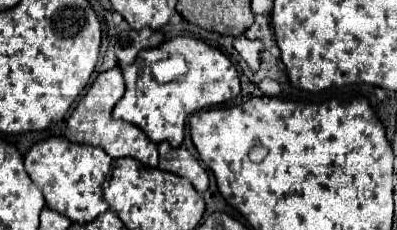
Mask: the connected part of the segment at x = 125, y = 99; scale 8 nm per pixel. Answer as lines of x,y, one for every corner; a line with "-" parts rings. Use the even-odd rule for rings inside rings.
188,36
172,38
172,40
164,42
160,48
142,50
136,56
136,60
130,66
126,66
122,72
124,72
124,80
126,80
126,94
114,106
112,116
138,126
142,132
146,132
146,136
152,142
158,144
158,142
166,140
174,148
178,148
184,140
186,116
190,116
192,112
198,112
202,108
224,104
224,102
236,98
240,92
240,78
238,78
234,64
220,50
208,46
202,40
188,38
-
172,54
186,56
188,74
180,76
174,82
158,84
150,72
150,64
156,60
168,58

